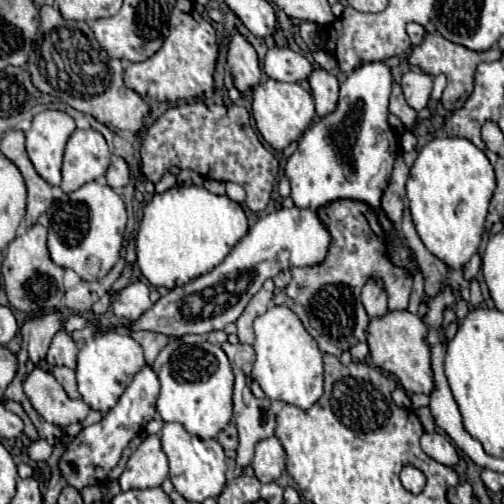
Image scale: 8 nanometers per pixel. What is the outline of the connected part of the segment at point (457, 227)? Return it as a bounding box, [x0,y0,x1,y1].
[406,139,494,269]

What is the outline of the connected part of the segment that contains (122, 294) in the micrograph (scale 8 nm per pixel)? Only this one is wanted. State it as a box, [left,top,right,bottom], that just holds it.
[112,281,152,321]

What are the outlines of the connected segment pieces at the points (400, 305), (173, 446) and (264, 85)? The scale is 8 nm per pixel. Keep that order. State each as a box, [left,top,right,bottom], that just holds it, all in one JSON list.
[[286,199,412,357],[160,423,226,503],[252,79,314,151]]

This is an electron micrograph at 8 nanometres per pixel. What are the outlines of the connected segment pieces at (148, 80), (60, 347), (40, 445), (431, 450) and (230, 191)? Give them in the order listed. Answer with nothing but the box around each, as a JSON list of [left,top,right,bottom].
[[124,5,216,103],[46,329,78,369],[24,439,52,463],[420,433,458,465],[226,182,246,204]]

